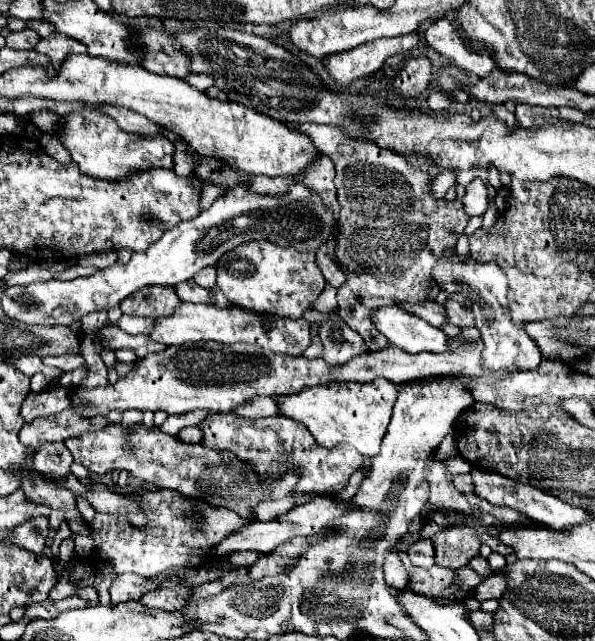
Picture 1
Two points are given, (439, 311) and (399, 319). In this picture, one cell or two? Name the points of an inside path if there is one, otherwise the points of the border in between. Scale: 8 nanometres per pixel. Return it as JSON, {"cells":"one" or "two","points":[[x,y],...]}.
{"cells":"two","points":[[401,307],[411,314],[422,318],[425,322],[439,327]]}

